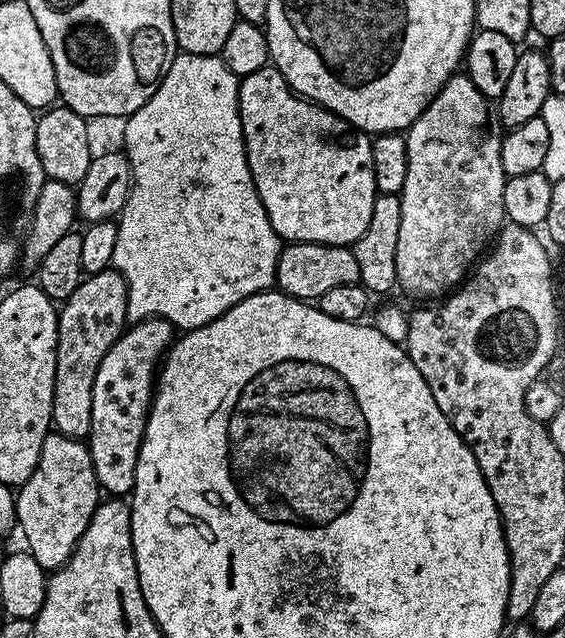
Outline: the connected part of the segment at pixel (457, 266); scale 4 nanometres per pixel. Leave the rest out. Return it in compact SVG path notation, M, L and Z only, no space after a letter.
M454 73L445 82L443 89L439 89L439 93L427 105L427 109L423 109L423 113L419 113L419 117L409 126L409 130L405 135L405 144L407 145L407 181L403 181L403 189L400 194L403 225L399 225L399 245L395 248L395 269L397 270L397 287L400 290L405 290L409 295L418 295L421 301L433 301L446 293L452 292L470 274L471 268L478 262L479 256L490 246L491 240L506 222L503 189L505 188L507 176L501 160L503 135L500 130L497 132L497 127L499 128L499 123L491 110L490 100L486 99L483 93L479 93L479 89L475 89L475 85L469 79L468 74Z

